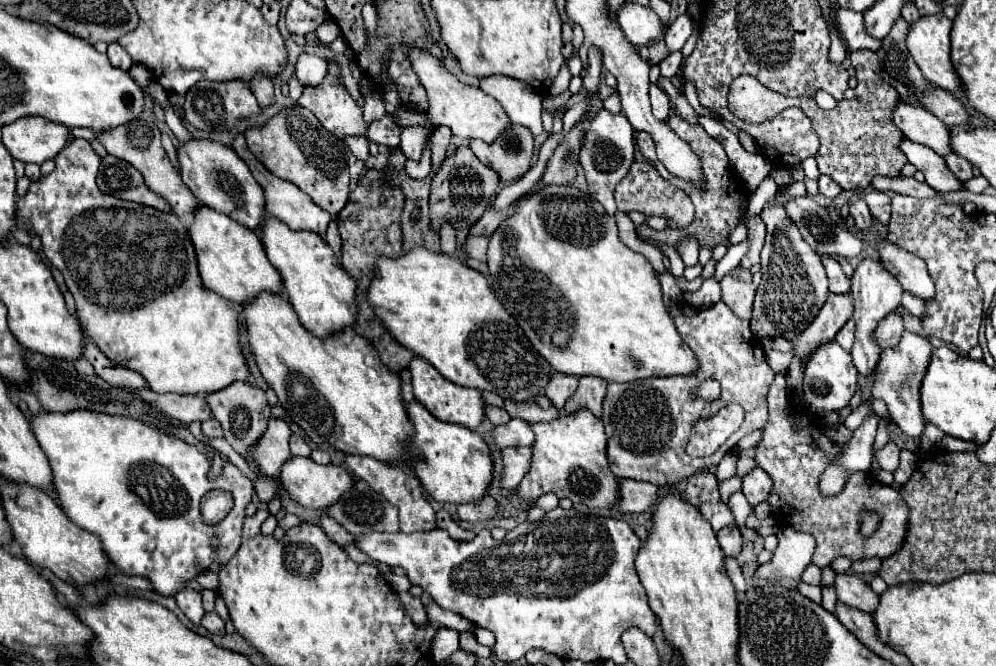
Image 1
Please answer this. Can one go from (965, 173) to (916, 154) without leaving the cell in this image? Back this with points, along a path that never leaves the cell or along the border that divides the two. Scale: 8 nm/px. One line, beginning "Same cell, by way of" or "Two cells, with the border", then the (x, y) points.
Two cells, with the border (944, 157), (945, 162), (949, 167), (949, 170), (961, 182), (964, 183)

